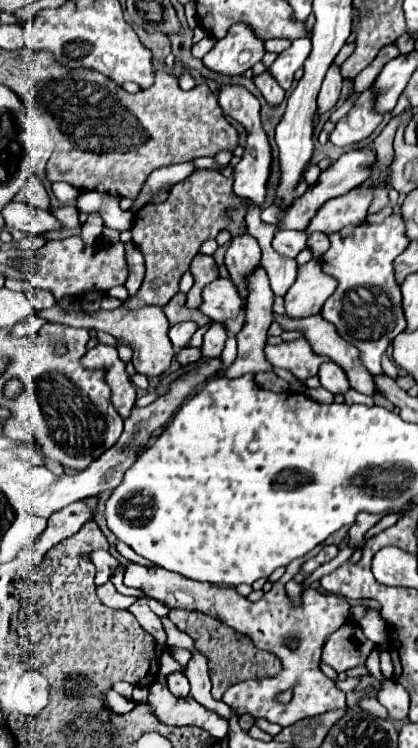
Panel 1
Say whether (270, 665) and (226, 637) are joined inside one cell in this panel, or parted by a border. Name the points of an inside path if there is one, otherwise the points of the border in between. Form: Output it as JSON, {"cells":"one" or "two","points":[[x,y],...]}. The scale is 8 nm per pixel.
{"cells":"one","points":[[248,658]]}

